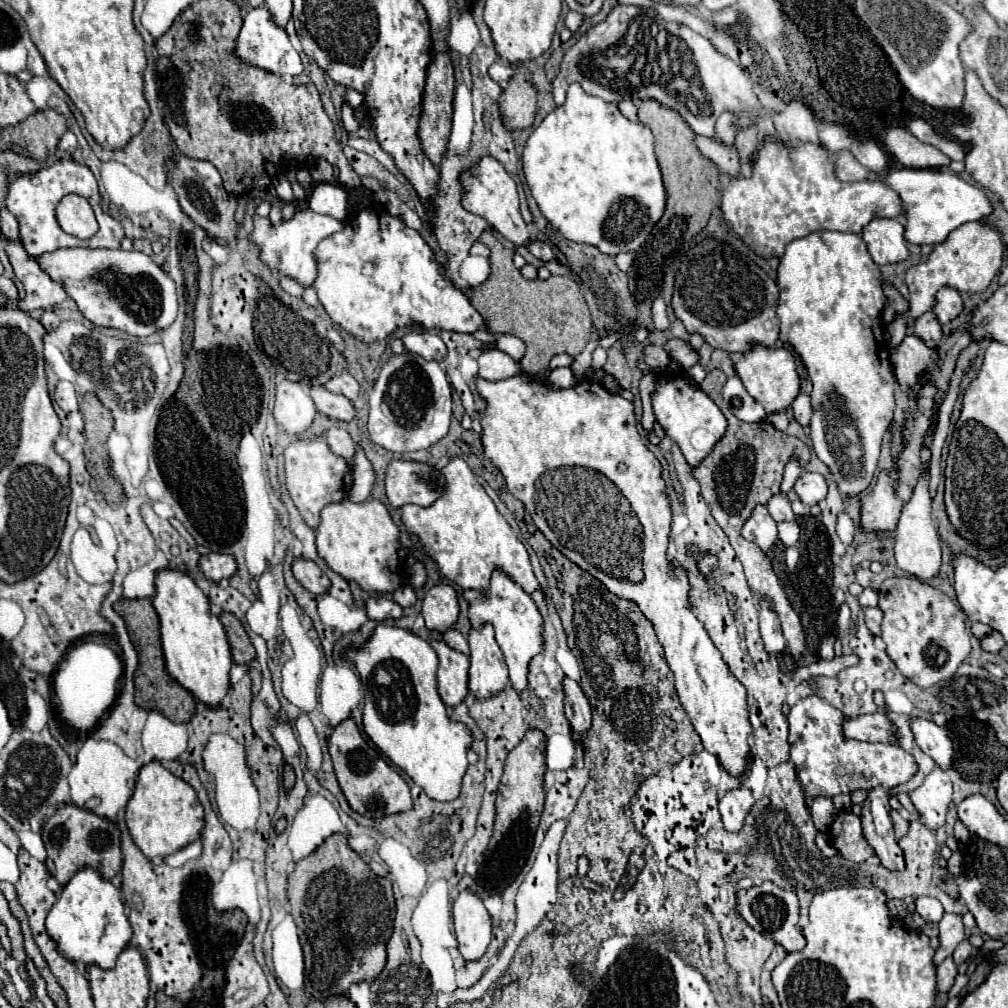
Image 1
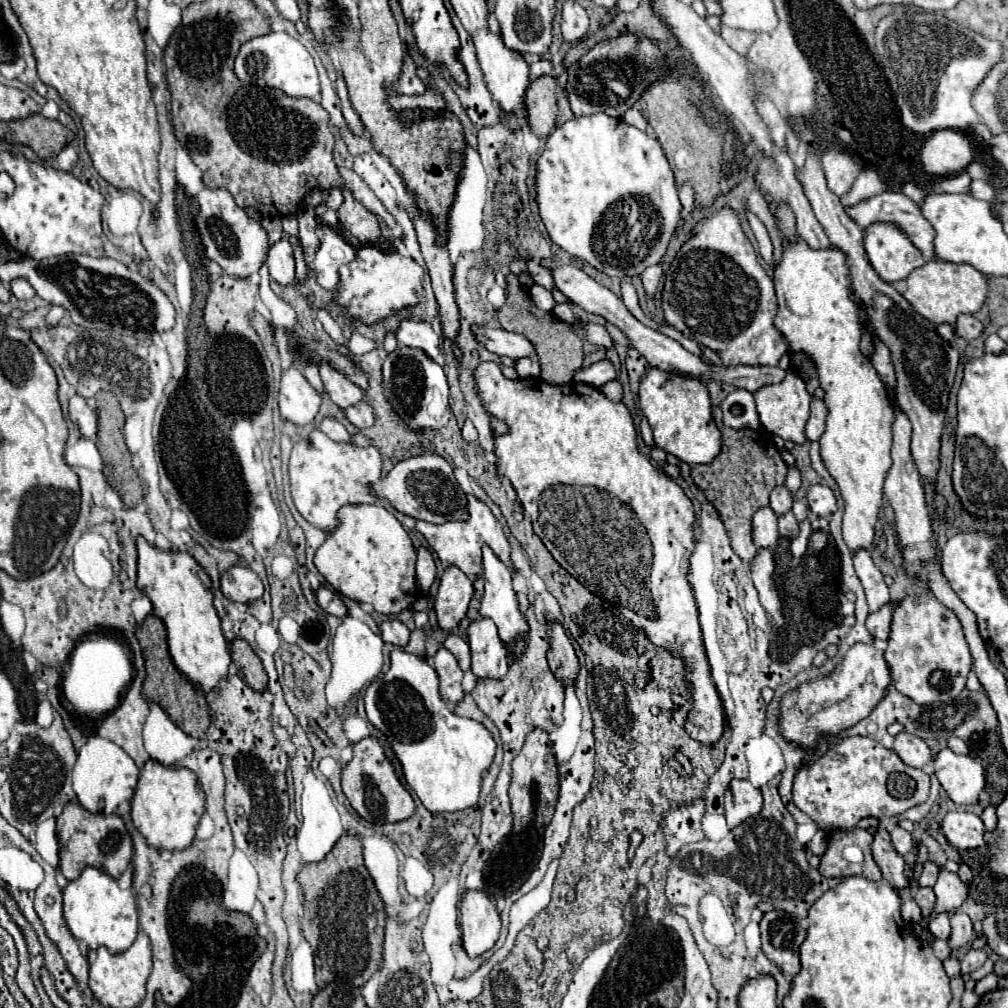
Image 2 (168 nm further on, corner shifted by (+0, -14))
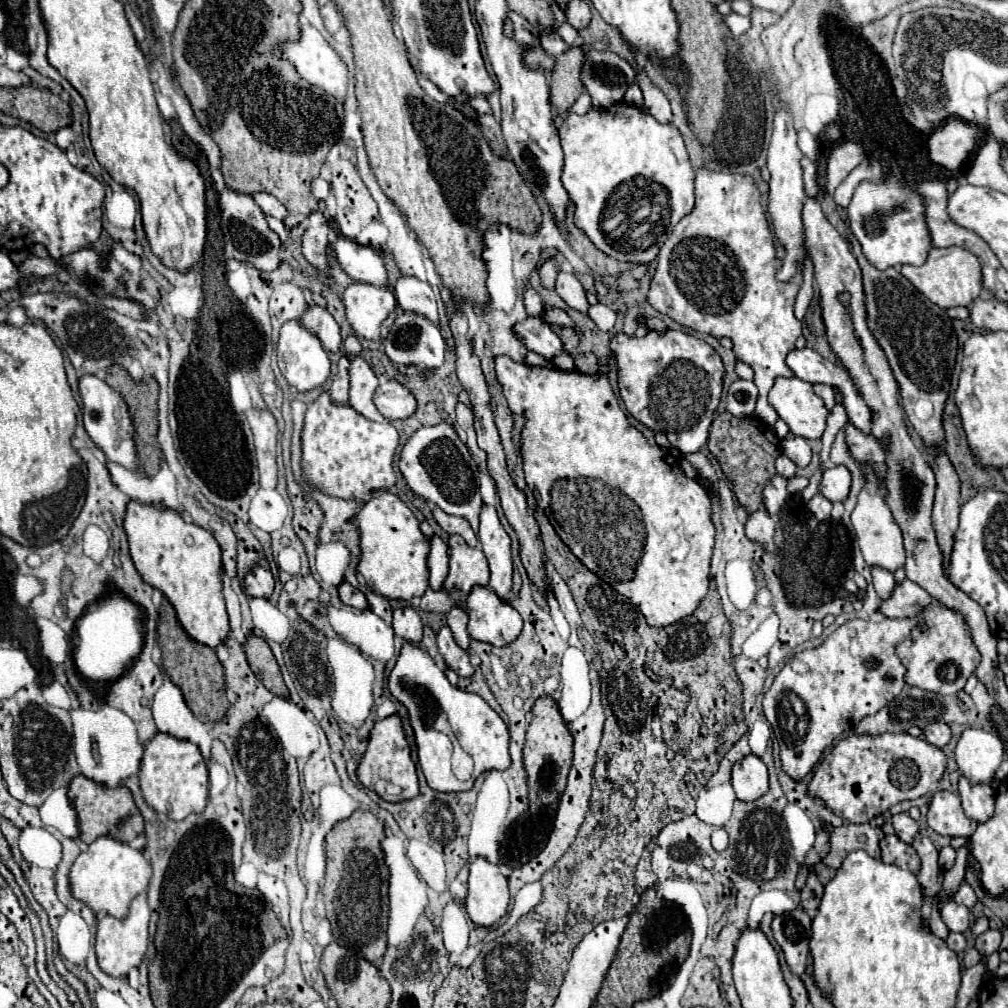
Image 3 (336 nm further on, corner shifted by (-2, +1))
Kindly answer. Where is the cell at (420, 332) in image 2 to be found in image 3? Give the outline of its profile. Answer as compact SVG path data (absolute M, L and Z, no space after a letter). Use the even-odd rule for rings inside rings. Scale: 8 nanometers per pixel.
M403 275L403 277L399 277L399 281L395 285L395 297L403 311L423 315L435 327L439 327L437 301L435 301L435 295L427 283L419 281L415 277Z

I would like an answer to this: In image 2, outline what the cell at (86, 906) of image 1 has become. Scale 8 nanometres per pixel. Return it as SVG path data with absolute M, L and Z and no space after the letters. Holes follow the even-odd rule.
M87 866L81 876L71 880L63 890L63 916L73 936L87 942L89 950L107 946L113 954L123 952L135 942L139 930L139 910L133 890L119 888L117 878L95 866Z

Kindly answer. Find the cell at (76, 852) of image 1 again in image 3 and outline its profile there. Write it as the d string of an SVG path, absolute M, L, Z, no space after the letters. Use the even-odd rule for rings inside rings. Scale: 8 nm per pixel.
M77 775L71 779L69 783L69 801L77 811L77 819L79 819L79 839L83 843L91 843L97 837L113 837L121 843L131 843L141 831L143 831L143 817L139 813L139 809L133 803L131 791L127 787L115 787L115 789L107 789L103 785L97 785L95 781Z

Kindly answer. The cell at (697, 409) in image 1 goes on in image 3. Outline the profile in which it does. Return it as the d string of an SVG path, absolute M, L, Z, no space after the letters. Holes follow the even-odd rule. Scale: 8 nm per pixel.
M671 331L659 335L659 333L647 333L645 337L627 337L625 333L617 333L615 339L611 341L611 351L617 357L617 367L619 367L619 389L621 389L621 399L627 407L627 411L647 425L653 431L661 431L667 435L669 443L677 447L681 453L695 453L707 443L709 427L713 423L715 409L719 405L721 397L721 379L723 379L723 363L721 357L715 353L711 345L705 341L687 335L683 331Z

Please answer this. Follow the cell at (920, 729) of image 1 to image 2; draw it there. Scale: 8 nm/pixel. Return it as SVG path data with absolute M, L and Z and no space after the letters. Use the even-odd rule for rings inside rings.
M945 748L933 764L937 780L957 806L969 806L979 800L985 788L985 768L977 760Z

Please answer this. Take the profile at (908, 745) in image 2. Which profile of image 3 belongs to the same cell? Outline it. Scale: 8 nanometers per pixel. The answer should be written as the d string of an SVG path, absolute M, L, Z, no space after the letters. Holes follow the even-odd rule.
M933 723L933 725L929 725L929 727L923 729L923 739L927 743L931 743L933 747L941 749L941 747L945 747L949 743L951 731L949 731L949 727L945 723Z

